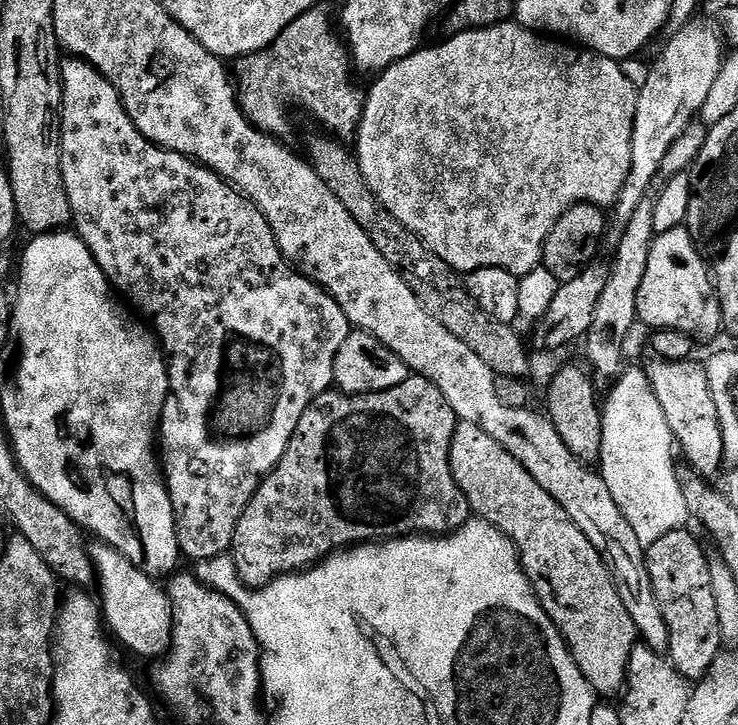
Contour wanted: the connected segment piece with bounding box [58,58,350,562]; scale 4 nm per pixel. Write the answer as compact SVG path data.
M68 58L68 61L63 61L60 64L60 89L58 121L60 170L64 189L72 207L74 231L106 274L108 283L119 295L121 292L125 296L123 299L147 321L163 347L168 361L168 401L164 404L164 413L160 416L158 429L158 448L162 453L162 475L174 506L176 533L181 553L187 559L189 556L192 562L212 560L215 556L225 555L231 549L234 530L246 506L256 497L256 490L264 481L264 477L275 470L280 459L286 454L288 443L302 414L316 397L333 387L334 358L338 358L338 350L342 350L342 342L346 342L350 325L340 303L320 285L300 275L299 271L293 268L287 258L281 254L270 222L266 222L258 206L237 192L216 172L205 168L203 164L197 164L189 156L151 144L134 126L128 111L124 109L116 87L93 64L88 64L79 58Z

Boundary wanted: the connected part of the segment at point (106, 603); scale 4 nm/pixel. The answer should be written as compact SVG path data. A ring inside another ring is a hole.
M96 542L87 549L88 559L94 569L94 580L100 583L98 603L107 631L124 648L136 656L155 661L163 657L170 647L170 609L168 596L155 579L147 576L134 562L130 562L118 550L103 542Z

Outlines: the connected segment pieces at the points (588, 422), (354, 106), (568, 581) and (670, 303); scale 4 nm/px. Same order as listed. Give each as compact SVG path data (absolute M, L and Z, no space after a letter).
M568 364L553 374L552 381L548 384L546 415L570 454L574 454L574 458L578 458L583 464L592 466L599 461L602 450L602 404L599 399L596 401L593 377L585 372L576 364Z
M323 6L303 12L297 20L290 22L290 26L286 26L286 30L282 30L280 37L269 48L249 56L239 57L234 67L236 67L234 87L238 93L240 108L252 127L260 132L268 136L284 138L284 135L292 128L292 107L309 112L318 123L325 124L328 127L325 129L341 142L351 141L360 131L360 119L364 113L366 96L363 91L359 92L356 89L356 84L352 81L354 65L350 59L350 53L345 41L341 39L334 27L333 13L331 16Z
M457 423L450 446L450 466L454 482L462 490L469 509L486 523L493 524L515 544L516 553L520 555L520 565L524 568L538 602L560 631L578 670L582 670L593 692L600 698L612 698L608 696L615 692L617 695L628 679L628 663L632 649L638 643L638 633L634 618L630 618L622 598L618 598L618 590L604 565L604 559L594 550L594 546L590 546L586 534L582 534L582 530L574 526L566 510L562 510L562 506L558 506L558 502L554 502L554 498L550 498L550 494L546 494L546 490L542 490L542 486L534 482L534 478L530 478L527 470L506 449L498 446L498 442L494 442L494 438L486 434L486 430L478 426Z
M687 227L659 233L652 241L646 274L642 277L642 286L638 286L636 318L648 330L681 332L704 340L722 332L722 310L712 273Z

